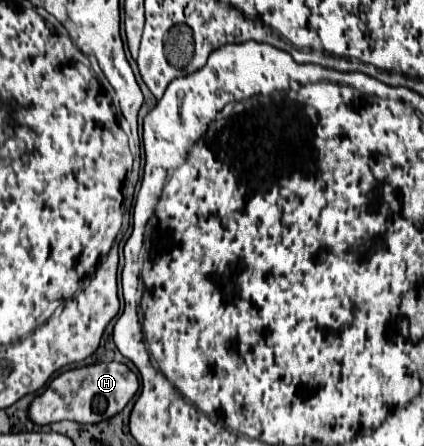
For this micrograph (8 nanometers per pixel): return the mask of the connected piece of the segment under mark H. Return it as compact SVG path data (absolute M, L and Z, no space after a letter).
M95 363L81 369L71 369L51 381L43 395L35 397L29 407L29 417L37 425L49 425L55 421L77 421L77 423L101 423L117 415L137 393L139 379L123 363Z

